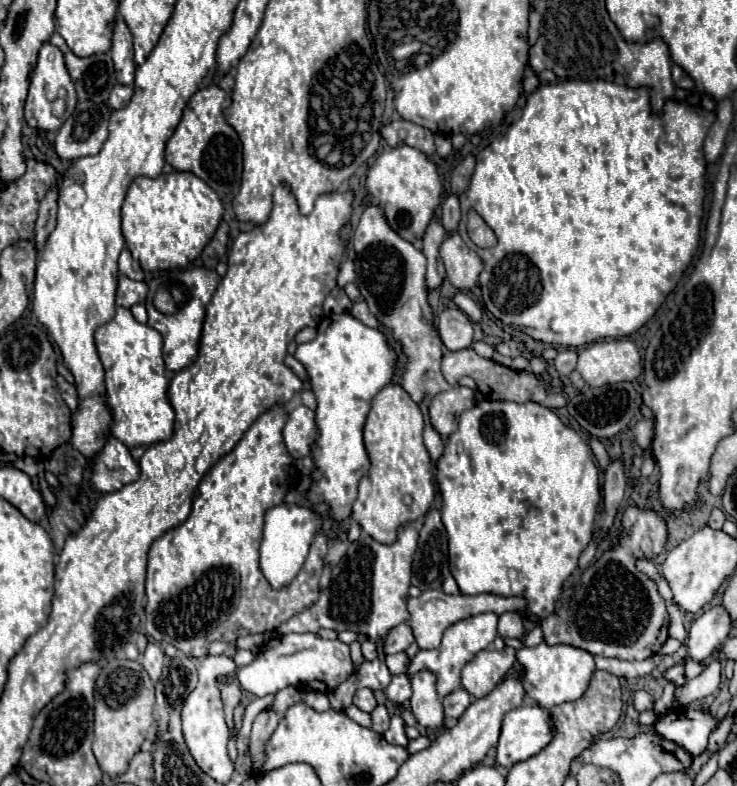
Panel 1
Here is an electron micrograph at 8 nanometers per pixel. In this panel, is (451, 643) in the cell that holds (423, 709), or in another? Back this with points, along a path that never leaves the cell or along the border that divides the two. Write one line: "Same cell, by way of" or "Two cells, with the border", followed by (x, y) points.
Two cells, with the border (409, 675), (416, 674), (416, 672), (425, 669), (433, 672), (437, 676), (438, 694), (443, 699)

